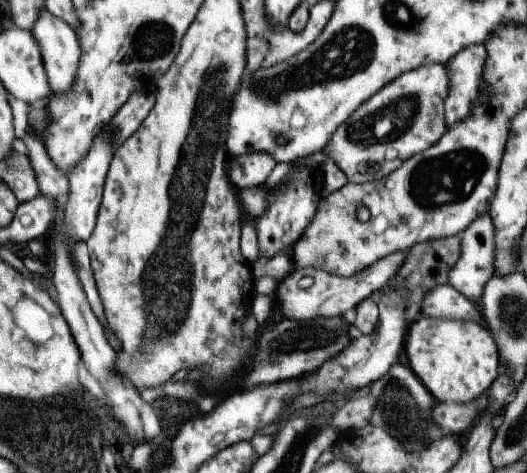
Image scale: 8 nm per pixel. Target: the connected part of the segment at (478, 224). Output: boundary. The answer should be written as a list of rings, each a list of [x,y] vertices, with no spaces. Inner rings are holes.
[[[488,208],[487,211],[476,216],[459,236],[460,255],[446,274],[447,284],[475,306],[479,306],[485,283],[494,275],[494,230]]]

